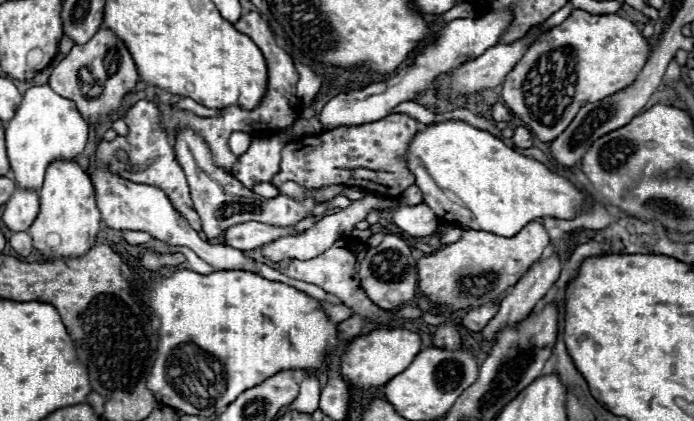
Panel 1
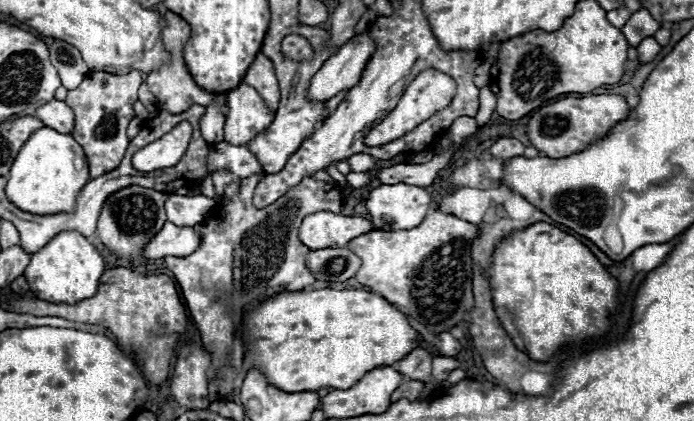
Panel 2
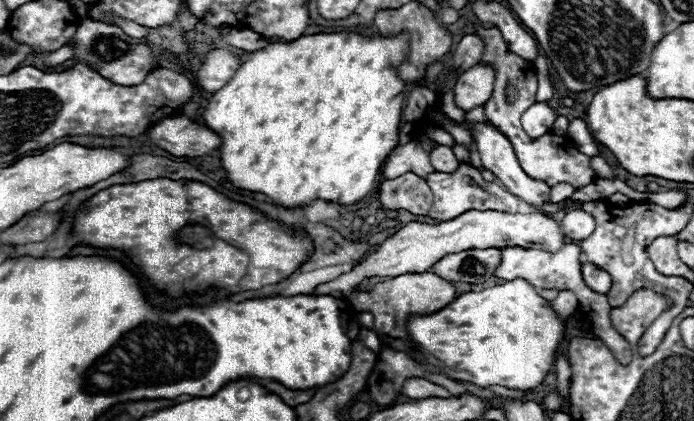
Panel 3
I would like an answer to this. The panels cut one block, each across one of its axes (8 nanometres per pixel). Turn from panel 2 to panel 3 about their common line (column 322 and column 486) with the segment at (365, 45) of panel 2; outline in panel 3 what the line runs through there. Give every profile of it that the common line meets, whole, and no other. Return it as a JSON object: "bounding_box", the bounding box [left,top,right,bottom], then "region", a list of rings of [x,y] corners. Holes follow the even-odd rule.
{"bounding_box":[454,64,496,110],"region":[[[476,64],[464,74],[460,74],[454,92],[456,92],[456,104],[462,110],[472,110],[476,106],[482,106],[488,102],[492,94],[496,72],[492,66],[486,64]]]}

